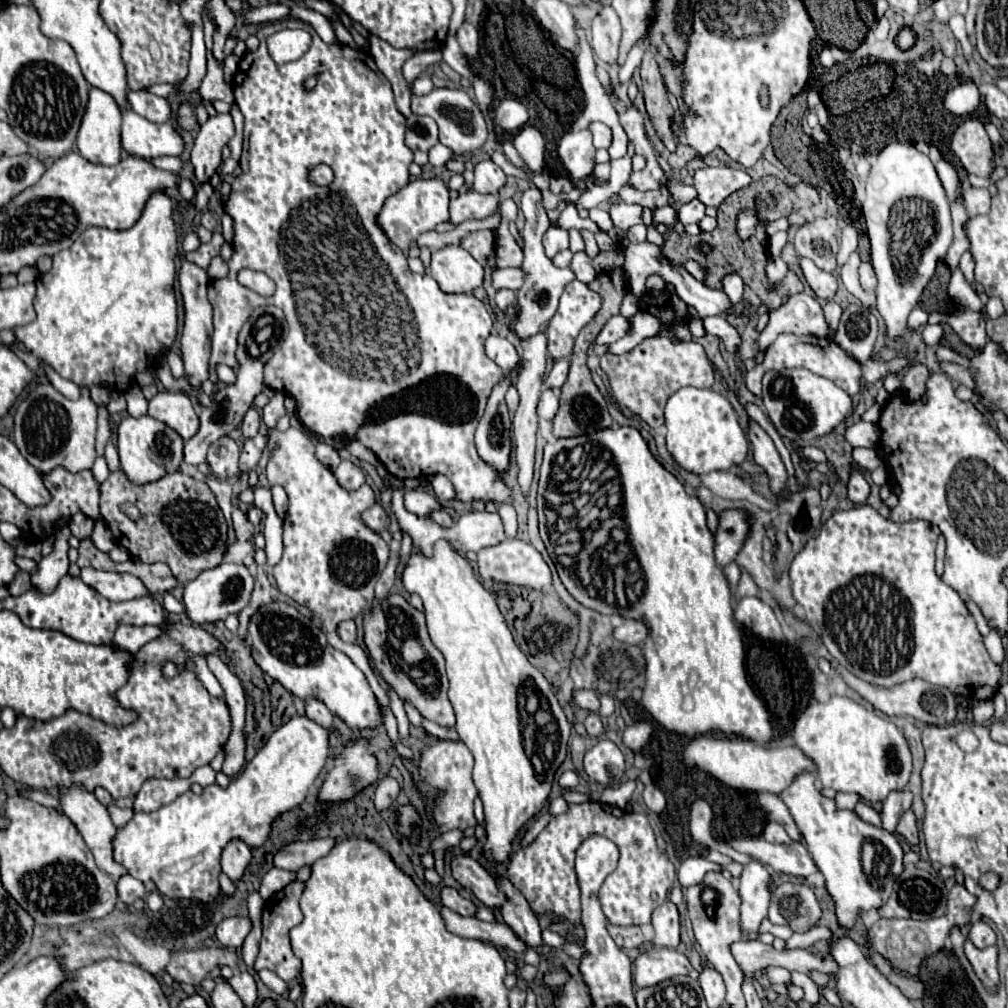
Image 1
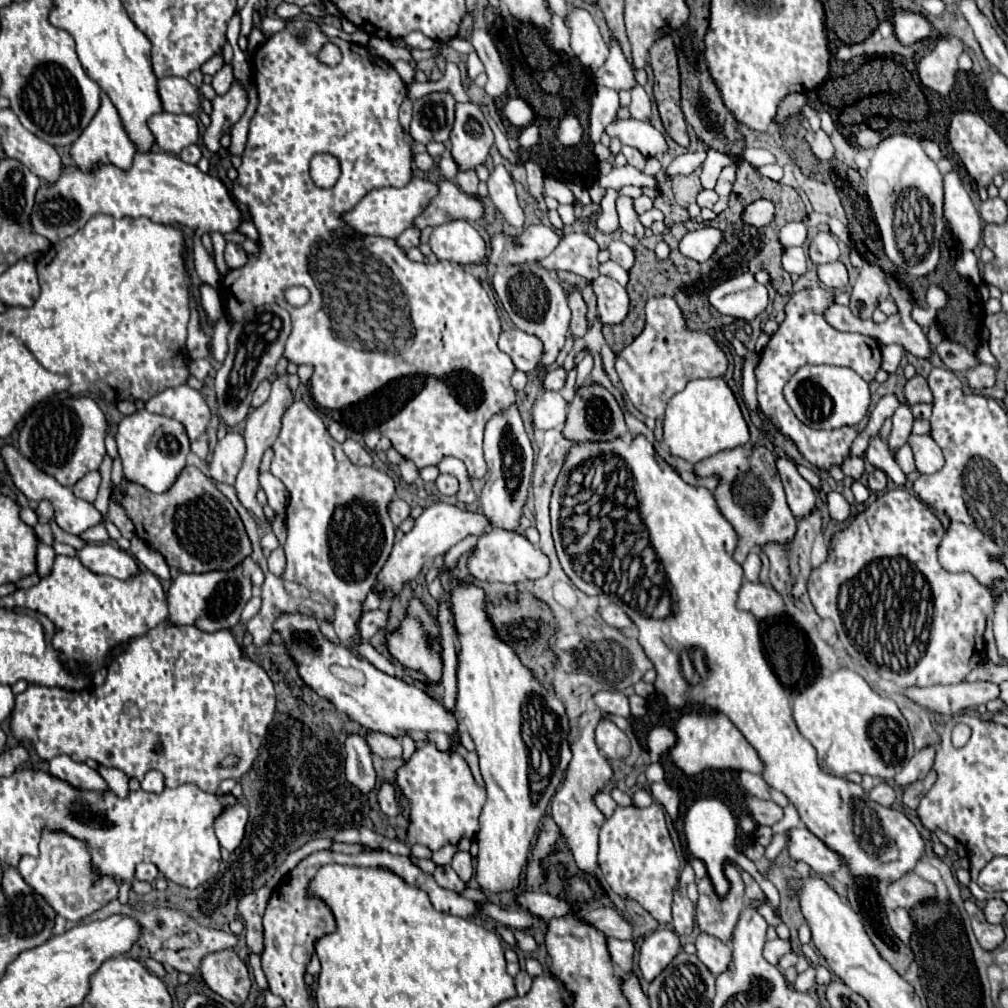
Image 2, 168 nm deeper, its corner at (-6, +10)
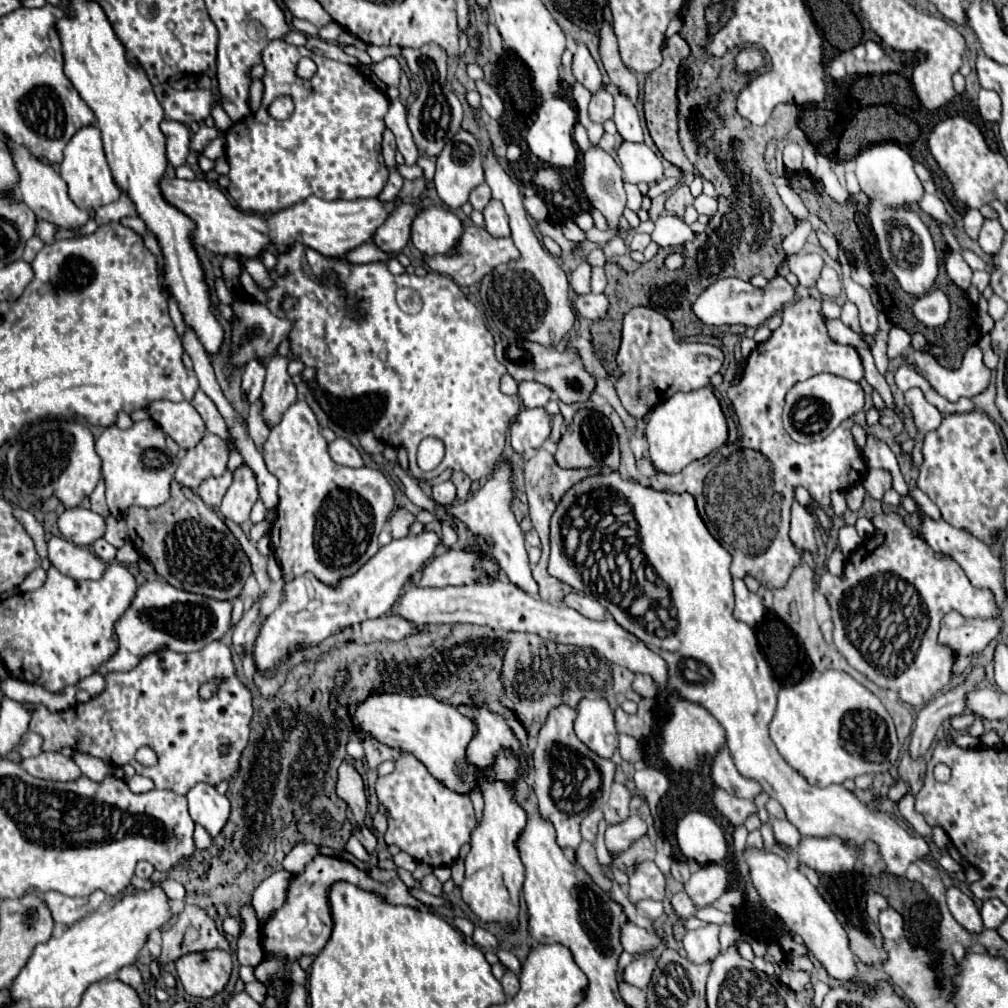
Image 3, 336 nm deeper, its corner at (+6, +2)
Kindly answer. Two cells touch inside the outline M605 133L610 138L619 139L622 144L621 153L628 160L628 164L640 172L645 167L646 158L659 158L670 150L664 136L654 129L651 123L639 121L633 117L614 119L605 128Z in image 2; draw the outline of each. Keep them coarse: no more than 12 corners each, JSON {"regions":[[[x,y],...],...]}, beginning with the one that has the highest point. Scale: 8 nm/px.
{"regions":[[[633,117],[614,119],[605,128],[622,146],[644,158],[670,150],[651,123]],[[622,146],[629,165],[643,171],[647,159],[636,147]]]}

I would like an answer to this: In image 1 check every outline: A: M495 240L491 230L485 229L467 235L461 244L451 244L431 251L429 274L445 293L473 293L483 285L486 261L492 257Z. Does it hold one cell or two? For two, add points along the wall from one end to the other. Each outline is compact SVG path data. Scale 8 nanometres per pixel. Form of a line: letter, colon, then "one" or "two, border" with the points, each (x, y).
A: two, border (460, 245), (472, 255), (483, 265)

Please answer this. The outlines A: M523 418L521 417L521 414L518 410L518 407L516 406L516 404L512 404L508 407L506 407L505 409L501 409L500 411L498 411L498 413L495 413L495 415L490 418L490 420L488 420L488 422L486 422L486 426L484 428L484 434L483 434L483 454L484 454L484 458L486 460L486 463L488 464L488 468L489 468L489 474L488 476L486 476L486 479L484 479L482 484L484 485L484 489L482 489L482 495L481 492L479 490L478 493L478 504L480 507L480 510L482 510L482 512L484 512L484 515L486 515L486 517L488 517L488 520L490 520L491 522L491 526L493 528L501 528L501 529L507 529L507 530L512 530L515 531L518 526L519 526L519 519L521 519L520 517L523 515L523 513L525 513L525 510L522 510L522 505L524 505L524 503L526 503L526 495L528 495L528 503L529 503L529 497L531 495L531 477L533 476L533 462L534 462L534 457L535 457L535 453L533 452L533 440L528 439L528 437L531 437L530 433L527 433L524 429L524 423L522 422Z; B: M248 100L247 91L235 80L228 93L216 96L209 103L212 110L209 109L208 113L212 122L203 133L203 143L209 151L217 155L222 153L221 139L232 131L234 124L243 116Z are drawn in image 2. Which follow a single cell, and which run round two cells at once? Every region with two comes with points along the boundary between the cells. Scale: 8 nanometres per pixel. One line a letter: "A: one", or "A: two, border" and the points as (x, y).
A: one
B: one

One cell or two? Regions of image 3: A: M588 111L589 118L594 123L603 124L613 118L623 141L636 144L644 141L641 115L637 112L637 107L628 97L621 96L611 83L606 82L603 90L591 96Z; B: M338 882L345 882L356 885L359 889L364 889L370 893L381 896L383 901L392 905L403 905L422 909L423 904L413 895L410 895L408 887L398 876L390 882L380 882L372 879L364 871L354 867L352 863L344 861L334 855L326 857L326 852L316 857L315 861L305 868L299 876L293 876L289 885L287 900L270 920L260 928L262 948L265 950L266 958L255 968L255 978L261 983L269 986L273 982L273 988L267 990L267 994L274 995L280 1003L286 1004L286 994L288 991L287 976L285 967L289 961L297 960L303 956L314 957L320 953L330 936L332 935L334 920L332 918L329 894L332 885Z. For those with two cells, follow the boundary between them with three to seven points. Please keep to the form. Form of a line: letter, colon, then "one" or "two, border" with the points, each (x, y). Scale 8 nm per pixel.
A: two, border (603, 90), (606, 89), (614, 97), (613, 117)
B: one

